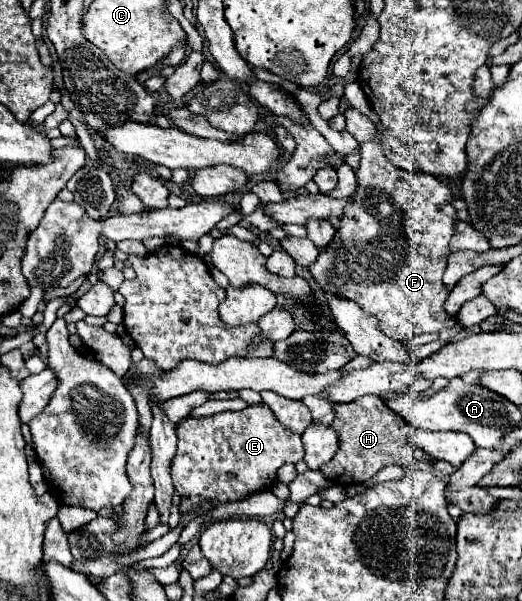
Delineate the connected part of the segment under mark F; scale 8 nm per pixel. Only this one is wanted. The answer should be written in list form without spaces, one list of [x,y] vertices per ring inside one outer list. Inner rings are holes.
[[[378,135],[374,141],[360,147],[362,161],[356,171],[356,191],[350,197],[350,207],[346,207],[346,215],[340,219],[340,229],[336,229],[332,243],[320,249],[318,259],[310,265],[310,273],[326,293],[342,295],[376,317],[384,335],[396,341],[408,341],[420,333],[436,333],[458,325],[456,315],[444,311],[448,291],[442,283],[456,209],[448,203],[454,195],[442,181],[428,173],[410,173],[390,165],[382,153],[380,141]]]

